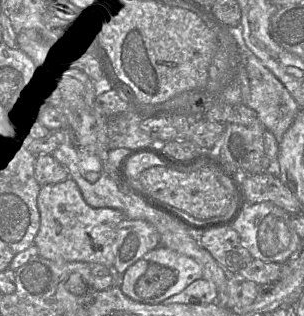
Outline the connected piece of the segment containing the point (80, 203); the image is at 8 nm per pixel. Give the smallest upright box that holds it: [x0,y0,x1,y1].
[33,177,125,267]

